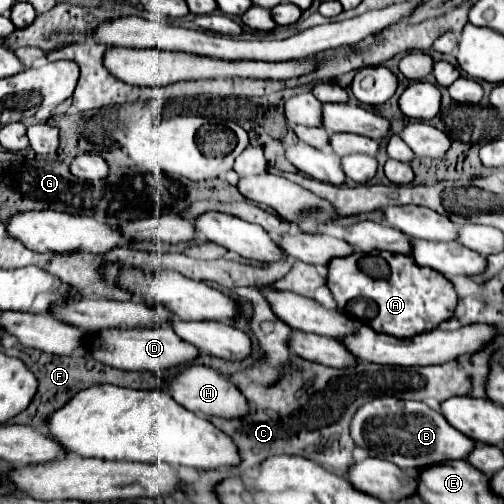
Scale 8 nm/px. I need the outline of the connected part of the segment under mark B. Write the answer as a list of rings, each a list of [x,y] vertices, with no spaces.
[[[393,396],[373,398],[363,404],[351,420],[351,438],[355,446],[367,450],[369,456],[393,462],[403,470],[421,470],[447,460],[463,460],[467,452],[471,452],[471,444],[475,444],[471,438],[451,428],[451,424],[427,404],[397,400]]]

